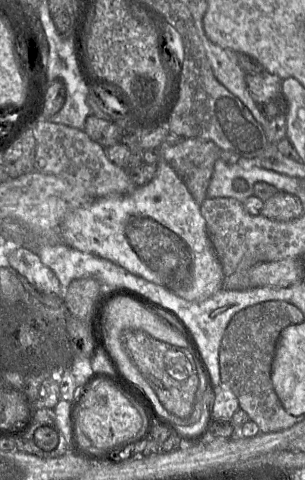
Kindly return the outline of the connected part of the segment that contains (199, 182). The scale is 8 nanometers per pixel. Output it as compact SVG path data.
M169 133L159 146L162 157L182 179L198 204L207 198L207 189L213 174L215 162L220 158L221 149L212 141L188 138Z

